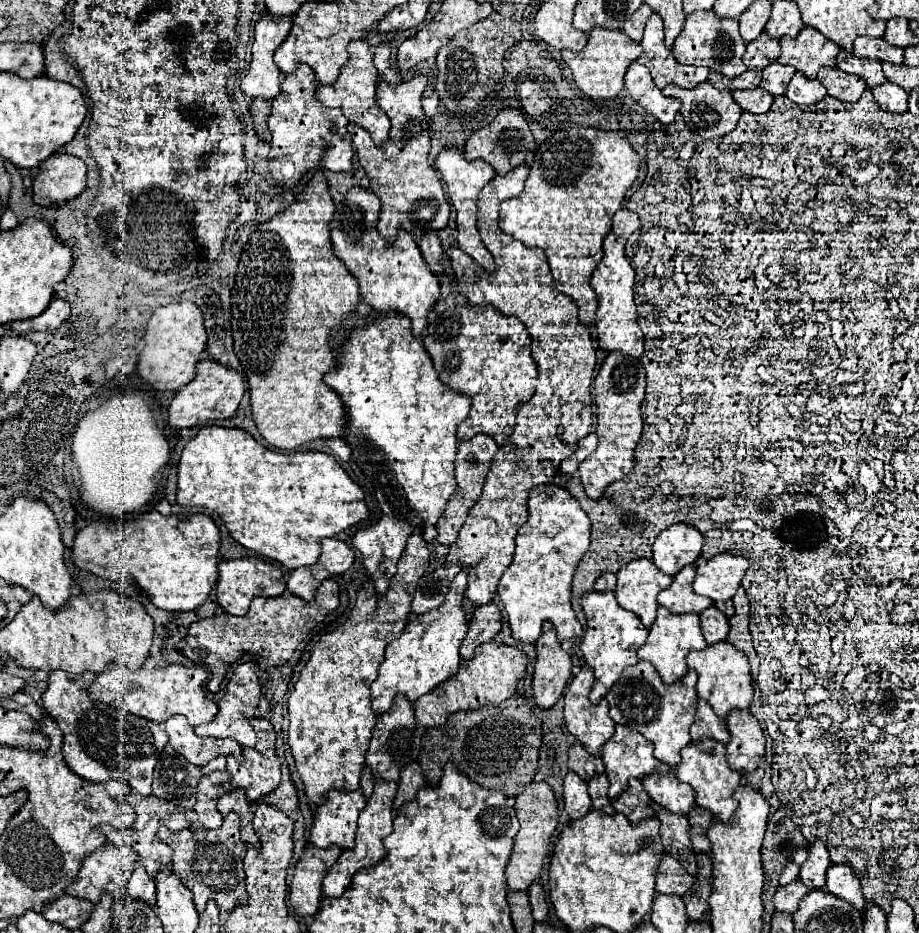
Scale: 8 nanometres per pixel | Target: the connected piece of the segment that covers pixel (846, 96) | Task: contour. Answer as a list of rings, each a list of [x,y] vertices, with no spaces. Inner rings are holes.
[[[822,68],[818,72],[818,80],[826,86],[828,94],[842,100],[842,102],[856,102],[862,92],[866,90],[866,80],[854,76],[854,74],[848,74],[848,72],[842,72],[838,68]]]

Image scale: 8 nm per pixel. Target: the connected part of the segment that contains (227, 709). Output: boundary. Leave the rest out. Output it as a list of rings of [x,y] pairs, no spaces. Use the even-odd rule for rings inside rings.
[[[246,662],[246,664],[240,664],[230,682],[228,682],[228,690],[226,690],[226,696],[218,702],[218,716],[208,722],[208,724],[202,724],[198,728],[194,728],[194,732],[198,736],[210,736],[210,738],[232,738],[236,740],[242,748],[246,746],[254,746],[256,744],[256,734],[250,726],[250,718],[254,718],[254,712],[258,708],[258,700],[260,700],[260,682],[258,682],[258,676],[256,676],[256,666],[252,662]]]

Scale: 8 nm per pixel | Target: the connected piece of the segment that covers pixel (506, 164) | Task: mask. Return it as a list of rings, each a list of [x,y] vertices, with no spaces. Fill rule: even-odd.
[[[504,108],[500,110],[494,120],[490,124],[486,124],[484,128],[480,128],[478,132],[474,132],[466,144],[464,144],[464,156],[466,160],[476,160],[476,158],[484,158],[494,170],[498,170],[500,174],[508,172],[510,168],[528,162],[530,154],[534,152],[536,142],[534,136],[530,134],[530,124],[526,122],[526,118],[522,116],[522,112],[518,108]]]

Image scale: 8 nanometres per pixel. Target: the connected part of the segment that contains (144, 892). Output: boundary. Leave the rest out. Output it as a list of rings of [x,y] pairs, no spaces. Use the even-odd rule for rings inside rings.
[[[142,866],[132,874],[132,878],[128,882],[128,894],[134,900],[142,900],[148,906],[156,908],[156,886],[154,886],[152,878],[146,874],[146,870]]]

